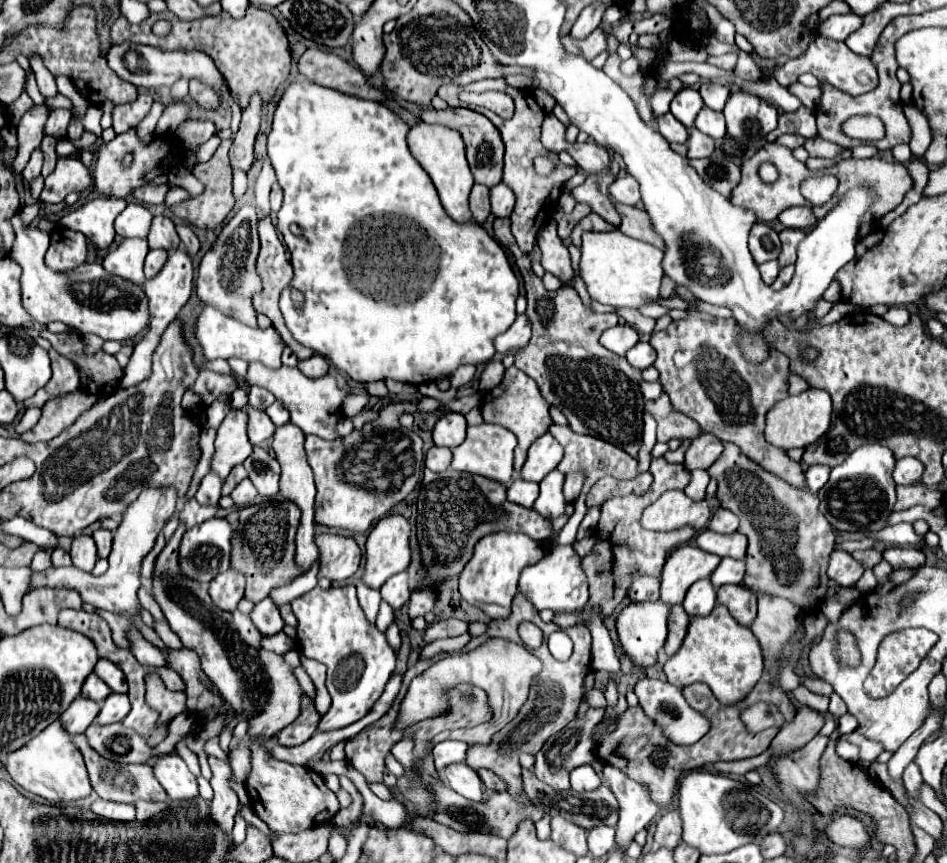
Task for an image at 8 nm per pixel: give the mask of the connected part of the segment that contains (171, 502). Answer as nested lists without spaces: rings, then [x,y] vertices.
[[[155,487],[155,489],[143,489],[143,493],[123,511],[123,519],[113,535],[113,551],[109,555],[109,569],[101,577],[87,575],[85,571],[77,567],[49,567],[41,573],[33,571],[29,581],[29,591],[37,587],[65,587],[65,589],[77,589],[83,603],[91,603],[99,609],[107,609],[111,613],[121,615],[137,615],[139,599],[137,589],[141,587],[139,571],[145,555],[153,549],[157,535],[165,527],[165,523],[173,517],[177,505],[177,489],[171,487]]]

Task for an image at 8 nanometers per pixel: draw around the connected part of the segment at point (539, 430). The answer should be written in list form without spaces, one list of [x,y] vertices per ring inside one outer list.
[[[515,365],[505,371],[505,377],[497,387],[493,387],[491,391],[487,391],[483,395],[481,411],[483,411],[483,419],[487,423],[497,423],[515,433],[515,437],[519,441],[515,447],[515,471],[517,473],[523,467],[523,461],[525,461],[525,455],[527,455],[527,449],[531,447],[531,443],[537,437],[541,437],[543,433],[547,433],[549,425],[553,423],[551,415],[549,415],[549,403],[543,401],[539,387],[521,369],[515,369]]]

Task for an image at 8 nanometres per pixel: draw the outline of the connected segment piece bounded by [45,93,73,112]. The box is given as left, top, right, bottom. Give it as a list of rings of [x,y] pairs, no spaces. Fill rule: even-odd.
[[[58,93],[53,98],[46,99],[45,104],[51,109],[64,108],[64,109],[70,110],[71,112],[73,111],[71,101],[69,101],[67,97],[65,97],[64,95],[61,95],[60,93]]]

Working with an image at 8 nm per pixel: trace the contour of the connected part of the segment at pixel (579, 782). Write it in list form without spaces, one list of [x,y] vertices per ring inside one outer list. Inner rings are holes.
[[[581,765],[579,769],[575,769],[571,773],[571,789],[573,791],[593,791],[601,785],[599,775],[595,773],[595,769],[591,765]]]

